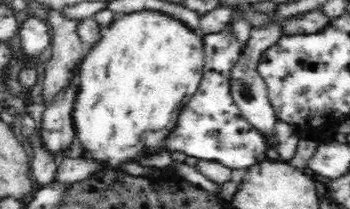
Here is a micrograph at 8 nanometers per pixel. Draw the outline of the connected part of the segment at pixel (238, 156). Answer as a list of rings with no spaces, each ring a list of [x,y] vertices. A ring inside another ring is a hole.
[[[230,27],[200,34],[204,51],[203,77],[189,103],[179,113],[177,127],[169,135],[170,152],[183,152],[191,157],[216,161],[231,169],[247,169],[267,160],[269,140],[251,124],[231,93],[231,69],[241,59],[243,47]]]

